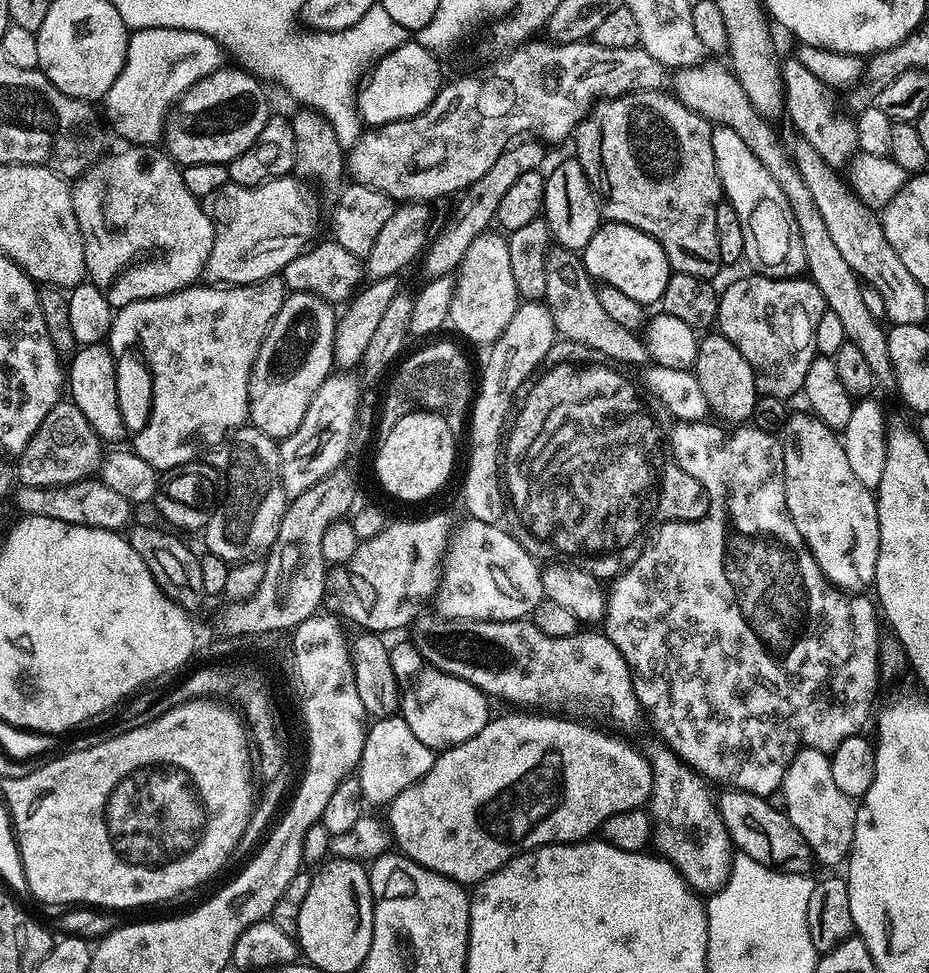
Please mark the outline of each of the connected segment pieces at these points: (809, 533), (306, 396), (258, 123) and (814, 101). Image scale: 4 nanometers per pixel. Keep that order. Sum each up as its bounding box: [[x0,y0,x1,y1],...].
[[782,410,880,594],[248,344,330,442],[163,66,270,165],[781,58,857,166]]

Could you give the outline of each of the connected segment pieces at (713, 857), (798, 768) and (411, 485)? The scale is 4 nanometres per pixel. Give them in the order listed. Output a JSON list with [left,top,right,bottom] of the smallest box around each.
[[646,742,734,894],[782,748,856,856],[376,410,457,500]]

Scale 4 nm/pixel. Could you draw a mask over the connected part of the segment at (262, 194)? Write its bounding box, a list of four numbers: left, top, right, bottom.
[202,175,312,286]

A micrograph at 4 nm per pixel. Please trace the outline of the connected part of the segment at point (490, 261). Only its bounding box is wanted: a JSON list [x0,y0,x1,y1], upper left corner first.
[448,231,520,346]

